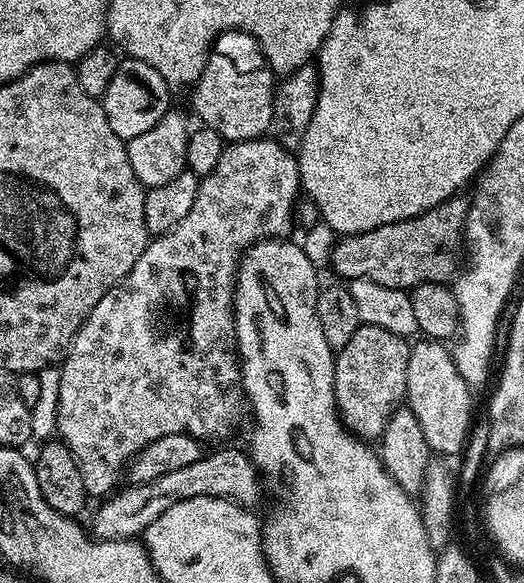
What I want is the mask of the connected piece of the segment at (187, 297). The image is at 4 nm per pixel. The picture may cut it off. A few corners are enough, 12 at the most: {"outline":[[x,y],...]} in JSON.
{"outline":[[238,139],[60,367],[89,496],[246,411],[236,271],[297,156]]}

